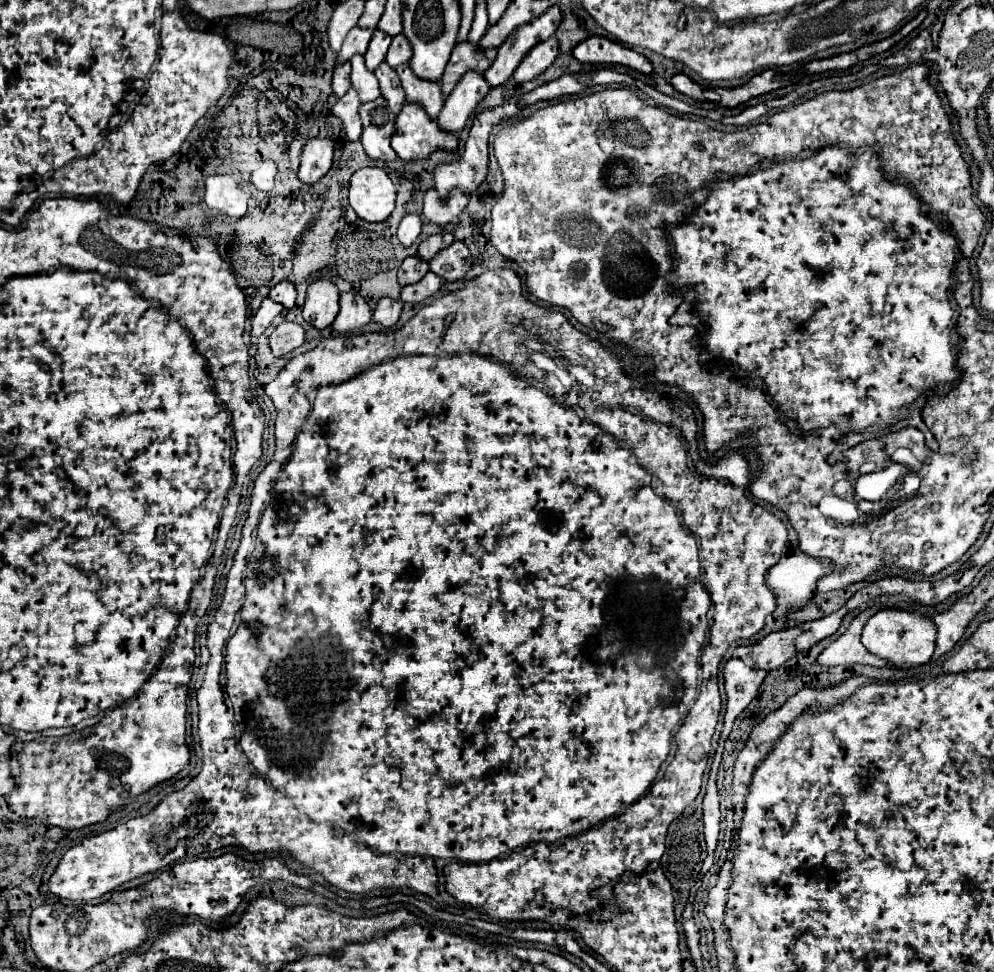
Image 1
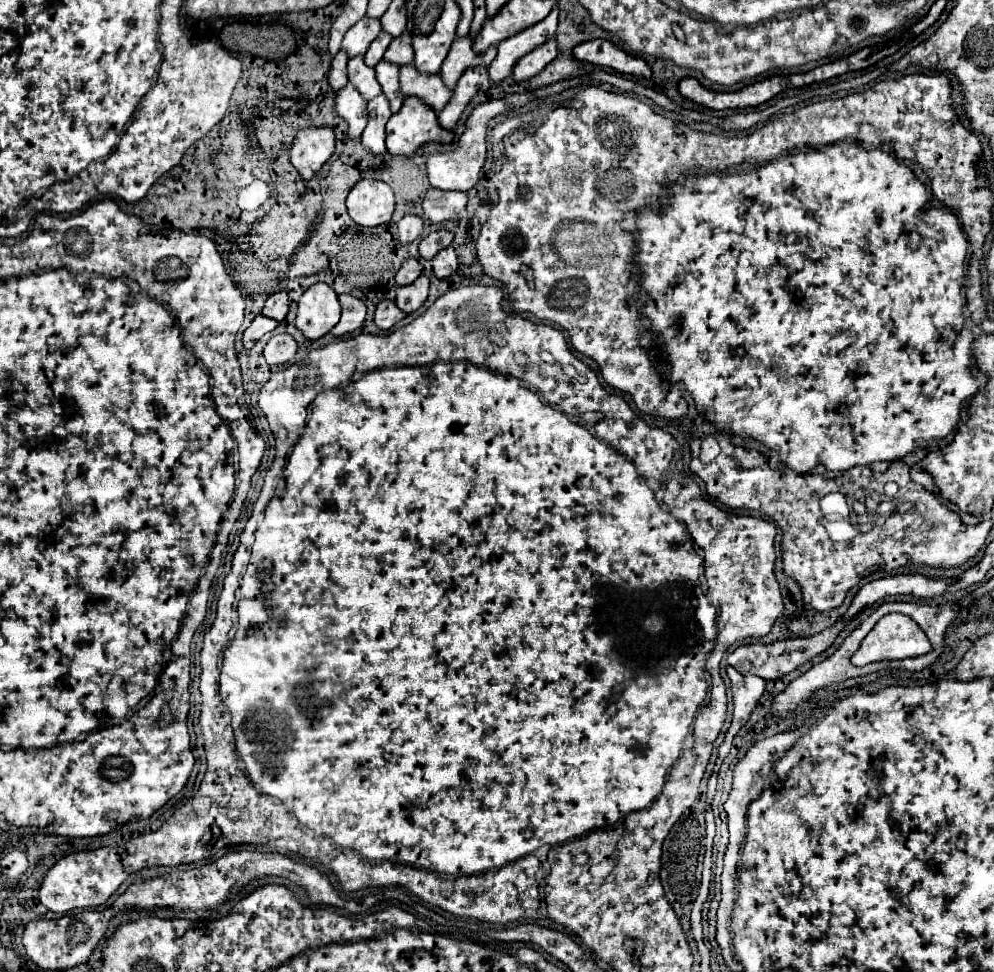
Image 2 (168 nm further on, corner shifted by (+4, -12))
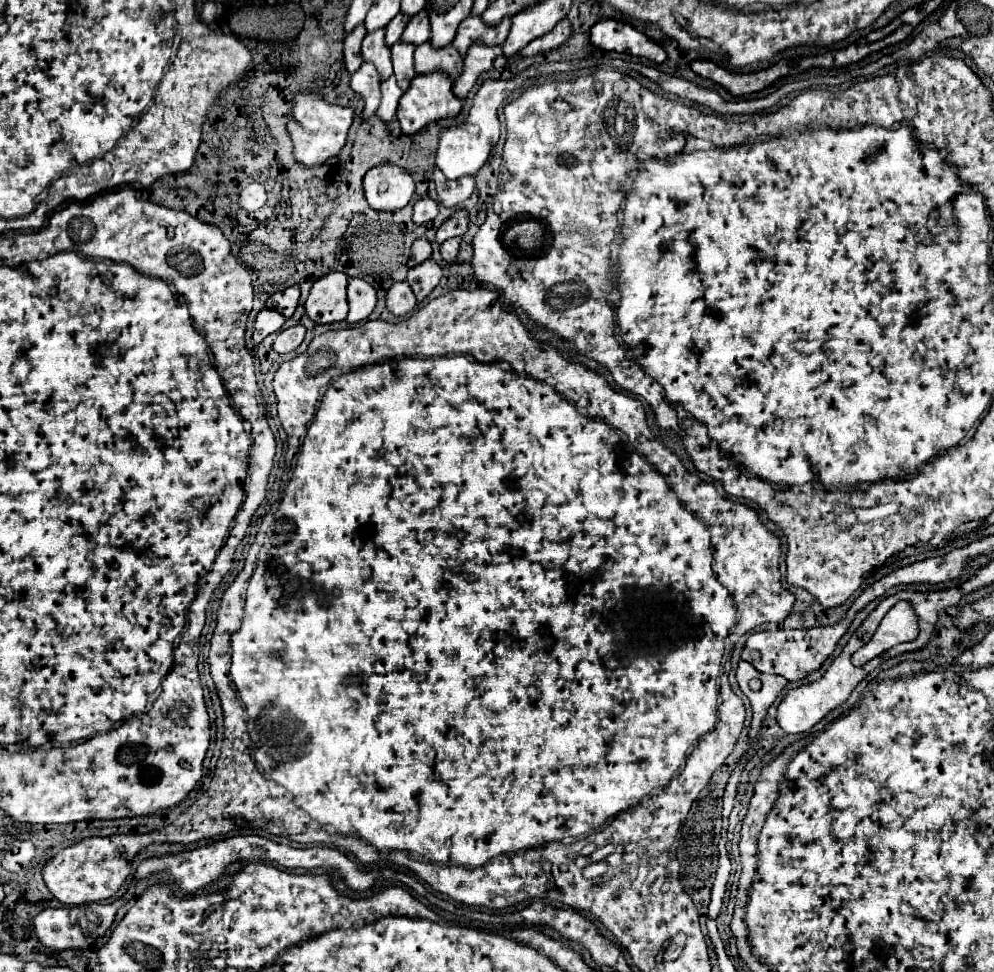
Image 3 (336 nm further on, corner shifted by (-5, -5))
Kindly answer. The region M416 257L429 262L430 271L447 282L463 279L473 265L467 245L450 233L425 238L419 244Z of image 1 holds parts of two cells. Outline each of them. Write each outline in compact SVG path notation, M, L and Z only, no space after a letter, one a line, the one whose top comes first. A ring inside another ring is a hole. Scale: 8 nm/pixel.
M434 234L434 236L429 236L425 238L419 244L419 248L416 257L421 260L426 260L426 262L431 261L432 256L436 256L437 252L441 249L447 248L451 243L456 240L453 234Z
M454 240L450 246L437 252L429 261L430 271L437 274L442 281L457 282L463 279L473 265L473 259L467 245Z

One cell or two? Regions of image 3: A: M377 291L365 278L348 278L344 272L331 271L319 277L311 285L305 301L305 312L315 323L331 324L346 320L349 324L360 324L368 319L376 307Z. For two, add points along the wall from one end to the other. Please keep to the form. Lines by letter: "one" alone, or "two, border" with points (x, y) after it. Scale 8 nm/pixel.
A: two, border (349, 278), (346, 281), (348, 312), (345, 319)

